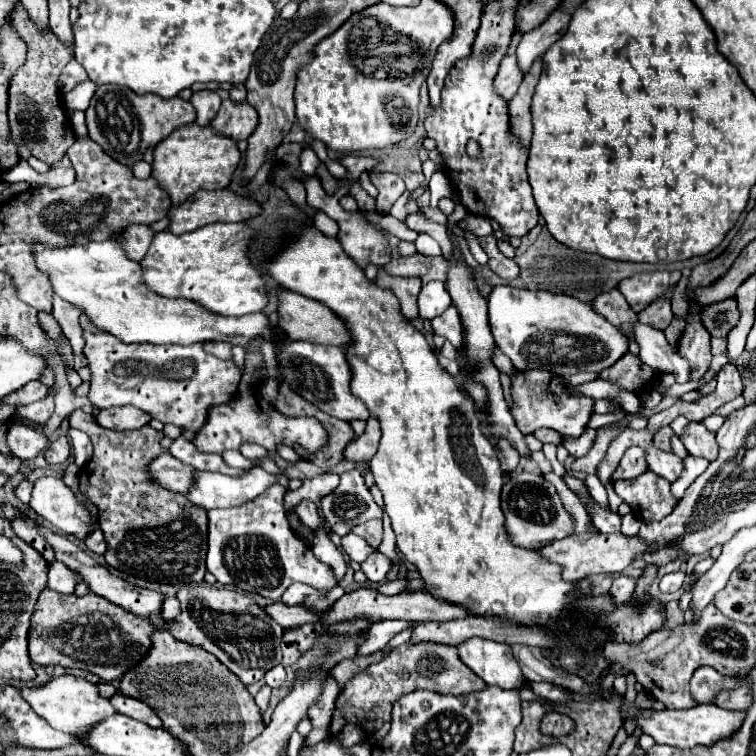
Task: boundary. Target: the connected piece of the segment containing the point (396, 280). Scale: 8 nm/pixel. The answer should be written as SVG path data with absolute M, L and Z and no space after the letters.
M379 268L375 284L383 290L391 290L399 300L399 310L407 320L417 318L417 294L421 290L421 280L415 276L391 276L383 268Z

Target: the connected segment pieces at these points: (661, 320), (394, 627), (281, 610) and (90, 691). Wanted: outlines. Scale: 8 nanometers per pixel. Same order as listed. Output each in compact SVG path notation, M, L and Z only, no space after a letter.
M669 298L655 300L649 308L645 308L643 312L639 312L639 320L641 320L641 324L653 326L657 330L665 330L671 324L671 320L673 320L671 300Z
M383 620L383 622L375 622L369 628L367 640L357 650L357 656L371 656L371 654L383 650L389 644L389 640L395 634L399 634L401 630L405 630L405 628L413 628L413 624L411 622L405 622L405 620Z
M273 602L273 604L267 604L265 610L285 630L287 628L299 628L303 624L317 624L319 622L317 614L313 614L311 610L303 610L301 606L287 606L283 602Z
M69 674L53 678L51 682L39 686L39 688L23 688L21 694L29 702L29 706L37 712L37 716L47 720L55 730L81 740L81 744L85 744L85 746L89 746L85 742L85 736L89 736L91 728L95 724L99 724L101 720L105 720L107 716L115 714L115 708L111 706L111 702L99 694L97 684L89 684L87 680L75 678Z

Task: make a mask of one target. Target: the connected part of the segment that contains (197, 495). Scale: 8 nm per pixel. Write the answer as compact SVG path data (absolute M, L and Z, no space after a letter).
M251 468L245 476L195 472L195 484L187 498L205 510L233 508L253 500L273 484L277 484L277 478L263 468Z

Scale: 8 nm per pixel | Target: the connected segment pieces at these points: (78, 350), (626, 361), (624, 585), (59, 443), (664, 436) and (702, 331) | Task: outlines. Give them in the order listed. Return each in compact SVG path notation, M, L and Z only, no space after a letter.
M53 298L53 316L61 324L65 336L69 338L69 344L75 354L83 356L83 330L79 326L79 316L83 310L79 306L73 306L71 302L65 302L63 298Z
M625 354L617 364L601 372L601 378L607 378L635 394L641 394L641 370L643 370L641 360L637 356Z
M621 574L619 578L613 580L613 586L611 586L609 592L611 592L611 596L615 600L629 600L631 594L633 594L633 590L635 590L635 586L637 586L637 578Z
M59 438L55 442L49 444L49 448L45 450L45 460L49 464L63 464L71 454L71 448L69 448L69 442L67 438Z
M665 426L665 428L661 428L661 430L653 436L653 442L655 442L657 448L669 452L669 450L671 450L671 446L669 446L669 438L671 438L671 436L673 436L673 430L671 430L669 426Z
M687 320L679 352L689 360L693 368L691 380L699 380L711 366L711 336L701 320Z

